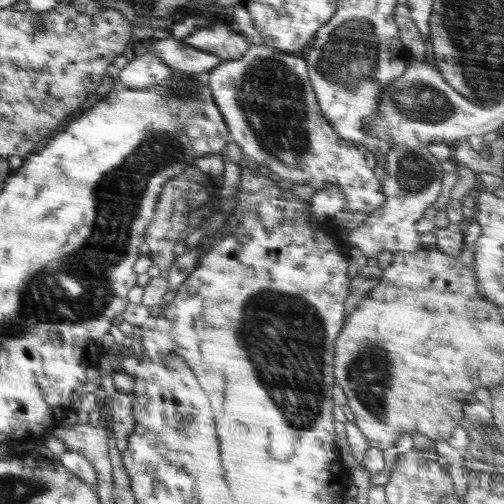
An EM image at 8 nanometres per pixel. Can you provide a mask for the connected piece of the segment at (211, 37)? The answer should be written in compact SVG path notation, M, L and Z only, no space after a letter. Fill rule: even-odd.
M206 25L188 34L182 40L190 46L216 54L224 61L236 60L244 56L250 47L249 40L241 32L224 25Z

